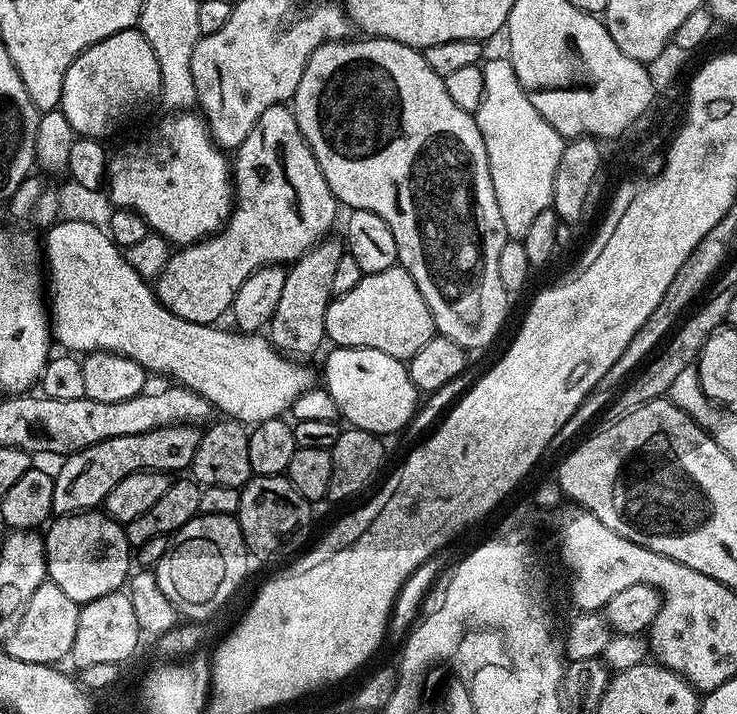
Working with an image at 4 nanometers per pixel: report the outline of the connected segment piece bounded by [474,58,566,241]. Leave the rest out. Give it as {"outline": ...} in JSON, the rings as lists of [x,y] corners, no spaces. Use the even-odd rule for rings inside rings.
{"outline":[[[487,60],[482,64],[482,102],[474,115],[482,142],[486,142],[490,178],[494,182],[494,198],[498,198],[502,226],[511,239],[523,241],[534,217],[552,207],[554,174],[566,140],[534,110],[534,102],[530,102],[529,93],[518,82],[511,60]]]}

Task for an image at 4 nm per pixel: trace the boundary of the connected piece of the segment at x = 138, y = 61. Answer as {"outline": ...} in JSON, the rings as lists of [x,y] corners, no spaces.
{"outline":[[[128,29],[103,39],[88,47],[70,64],[63,76],[63,94],[60,98],[60,111],[70,122],[75,135],[85,139],[102,138],[124,115],[146,105],[161,93],[161,68],[147,38],[139,29]]]}

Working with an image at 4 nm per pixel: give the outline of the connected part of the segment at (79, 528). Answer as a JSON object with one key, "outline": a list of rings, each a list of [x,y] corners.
{"outline":[[[89,510],[73,512],[70,516],[53,519],[47,525],[47,528],[48,533],[43,533],[42,536],[47,579],[56,584],[58,590],[63,590],[69,598],[74,598],[76,604],[88,604],[94,598],[102,598],[102,594],[119,592],[125,587],[130,576],[130,567],[128,568],[130,545],[128,543],[128,533],[121,521],[113,520],[111,516],[103,511]]]}

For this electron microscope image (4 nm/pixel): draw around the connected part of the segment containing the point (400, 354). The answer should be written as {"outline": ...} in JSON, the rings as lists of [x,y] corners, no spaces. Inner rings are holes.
{"outline":[[[387,268],[381,272],[369,272],[354,286],[354,290],[346,290],[341,296],[333,295],[326,310],[326,337],[332,340],[340,350],[367,350],[390,354],[393,360],[408,362],[433,336],[437,335],[436,323],[430,314],[430,306],[426,306],[426,298],[422,298],[422,290],[410,278],[405,268]]]}

